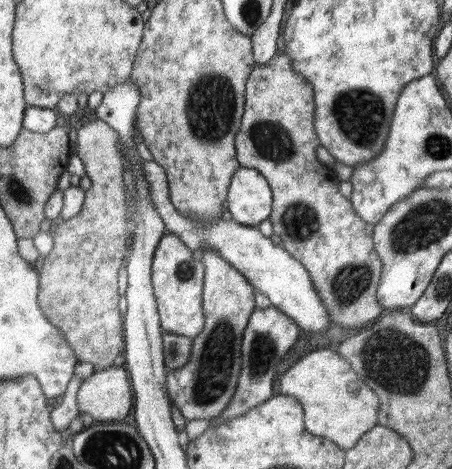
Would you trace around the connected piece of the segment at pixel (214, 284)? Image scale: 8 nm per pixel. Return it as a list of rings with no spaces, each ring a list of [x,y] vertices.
[[[202,247],[204,283],[202,308],[204,326],[199,335],[192,339],[189,361],[179,369],[166,374],[166,388],[170,401],[181,415],[193,419],[216,418],[231,401],[241,371],[241,344],[244,329],[255,310],[256,289],[247,282],[228,261],[225,261],[210,247]]]

